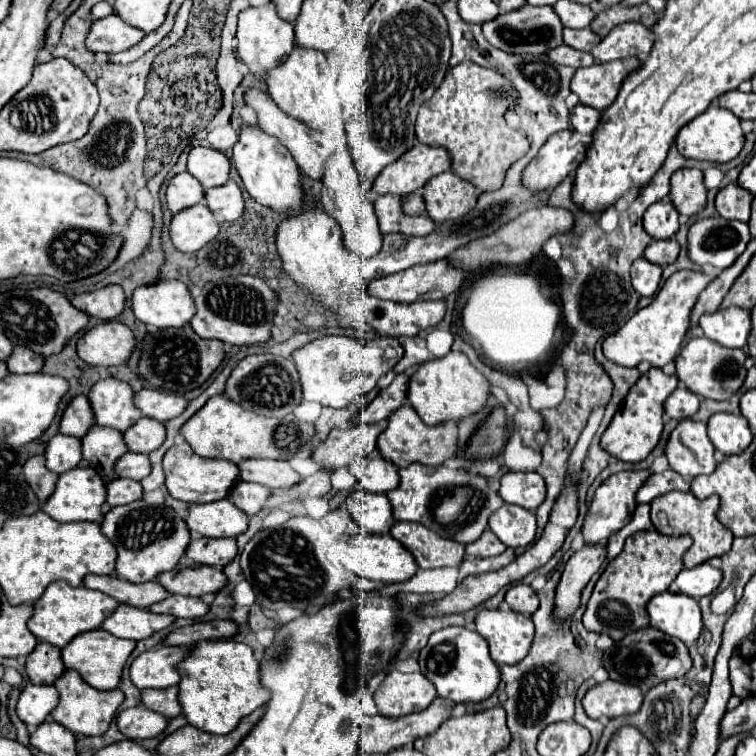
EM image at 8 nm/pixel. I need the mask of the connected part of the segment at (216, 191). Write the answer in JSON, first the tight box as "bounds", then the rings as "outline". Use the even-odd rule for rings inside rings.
{"bounds":[206,181,244,221],"outline":[[[228,181],[226,185],[214,187],[206,191],[206,205],[220,221],[236,221],[244,213],[242,191],[236,181]]]}

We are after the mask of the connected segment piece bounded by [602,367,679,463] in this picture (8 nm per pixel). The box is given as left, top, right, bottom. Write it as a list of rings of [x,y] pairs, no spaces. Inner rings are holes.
[[[652,367],[646,375],[642,375],[634,389],[630,389],[630,393],[626,395],[620,417],[614,417],[610,427],[602,435],[602,447],[614,457],[628,463],[638,463],[646,459],[662,435],[664,401],[678,387],[678,381],[676,375],[664,375],[664,371],[658,367]]]

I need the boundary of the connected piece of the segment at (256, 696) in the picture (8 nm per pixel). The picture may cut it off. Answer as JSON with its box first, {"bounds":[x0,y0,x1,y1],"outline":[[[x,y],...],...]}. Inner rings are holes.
{"bounds":[180,639,270,735],"outline":[[[220,639],[220,641],[202,641],[198,643],[190,657],[180,663],[180,705],[190,725],[194,725],[200,731],[214,733],[214,735],[226,735],[240,723],[242,717],[250,715],[254,709],[266,705],[270,701],[270,689],[266,689],[260,683],[260,663],[254,659],[252,649],[244,643],[232,641],[232,639]]]}

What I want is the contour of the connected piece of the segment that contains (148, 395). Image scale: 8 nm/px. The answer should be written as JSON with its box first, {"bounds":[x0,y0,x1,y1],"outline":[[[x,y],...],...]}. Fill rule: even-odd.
{"bounds":[134,389,188,423],"outline":[[[142,389],[134,397],[134,405],[142,411],[142,415],[164,423],[164,421],[170,421],[170,419],[182,415],[184,409],[188,407],[188,401],[176,393]]]}

